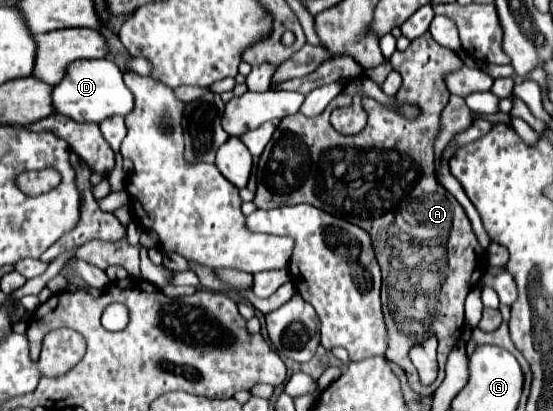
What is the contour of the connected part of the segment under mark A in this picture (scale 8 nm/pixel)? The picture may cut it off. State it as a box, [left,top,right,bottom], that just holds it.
[254,31,488,395]

